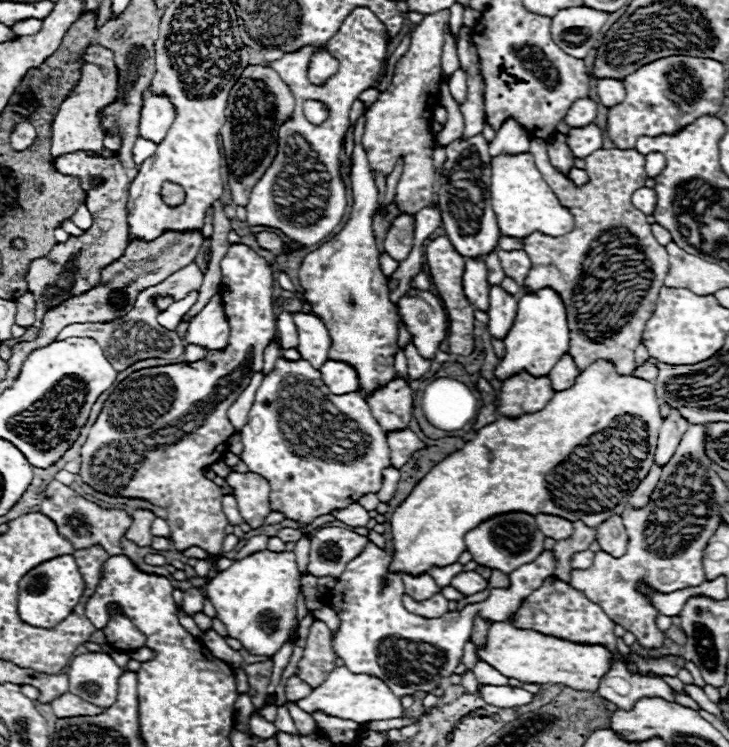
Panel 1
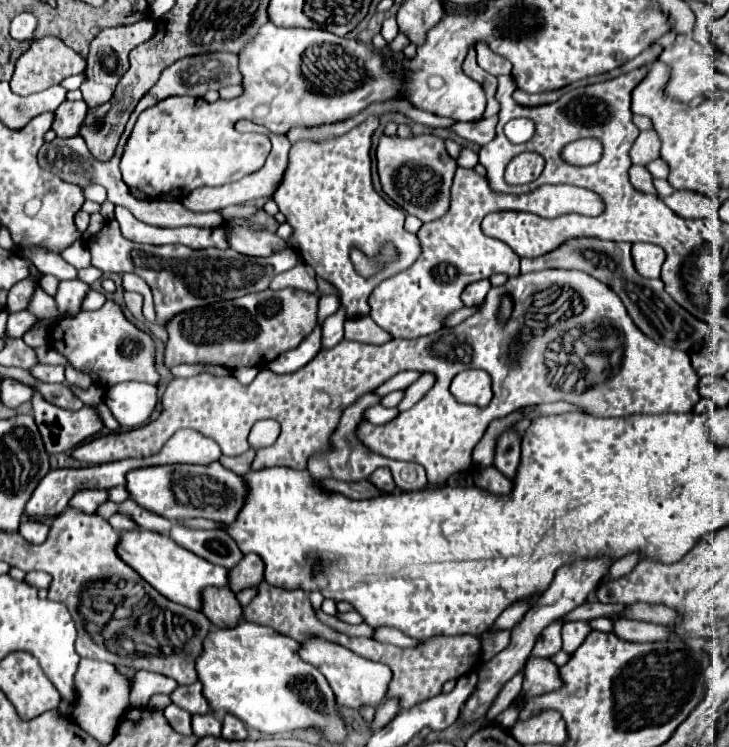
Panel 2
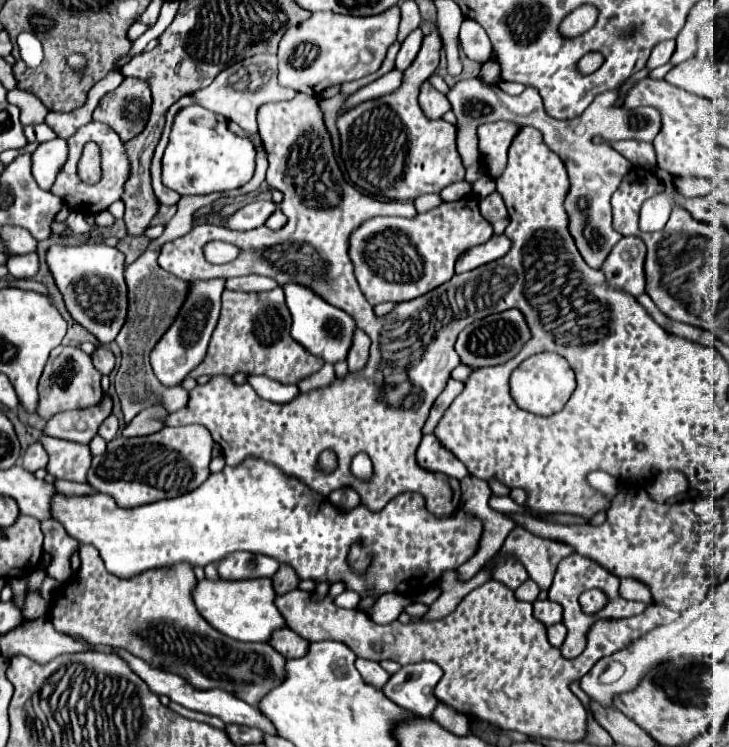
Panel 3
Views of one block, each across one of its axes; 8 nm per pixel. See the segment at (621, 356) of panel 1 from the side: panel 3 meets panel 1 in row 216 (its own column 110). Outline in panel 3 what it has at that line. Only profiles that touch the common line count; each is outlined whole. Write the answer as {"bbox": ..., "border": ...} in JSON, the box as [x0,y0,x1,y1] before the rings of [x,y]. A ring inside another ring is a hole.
{"bbox":[48,544,286,706],"border":[[[82,544],[80,560],[82,560],[80,570],[62,588],[58,588],[52,600],[52,606],[48,610],[50,622],[56,626],[58,632],[80,636],[88,644],[94,644],[94,646],[102,644],[102,646],[124,648],[126,652],[136,654],[138,658],[144,658],[154,668],[184,676],[198,690],[222,688],[230,692],[232,696],[248,704],[254,704],[254,706],[260,702],[260,698],[268,690],[272,690],[274,686],[282,682],[286,660],[270,644],[250,644],[250,642],[232,640],[220,634],[218,630],[214,630],[198,614],[194,600],[192,600],[192,588],[196,584],[196,576],[194,576],[192,566],[188,566],[188,562],[176,562],[176,566],[146,570],[144,574],[136,574],[132,578],[116,578],[114,574],[108,574],[94,546]]]}

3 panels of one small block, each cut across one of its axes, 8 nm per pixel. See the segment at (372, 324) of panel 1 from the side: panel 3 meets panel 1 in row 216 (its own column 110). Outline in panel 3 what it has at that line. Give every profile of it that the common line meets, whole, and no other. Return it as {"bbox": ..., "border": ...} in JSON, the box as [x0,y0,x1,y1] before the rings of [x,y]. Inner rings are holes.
{"bbox":[90,346,114,376],"border":[[[96,346],[96,350],[90,354],[90,358],[92,358],[94,368],[100,374],[108,376],[114,370],[114,354],[108,348],[104,348],[104,346]]]}

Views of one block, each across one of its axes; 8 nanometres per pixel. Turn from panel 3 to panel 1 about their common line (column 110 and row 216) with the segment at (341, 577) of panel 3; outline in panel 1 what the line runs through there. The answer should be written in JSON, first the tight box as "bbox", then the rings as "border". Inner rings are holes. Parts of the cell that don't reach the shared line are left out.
{"bbox":[492,154,574,238],"border":[[[516,154],[516,156],[494,156],[492,158],[492,208],[498,216],[498,226],[504,236],[524,238],[534,232],[542,232],[548,236],[562,236],[574,228],[574,216],[560,204],[556,194],[550,190],[542,174],[534,164],[532,154]]]}

